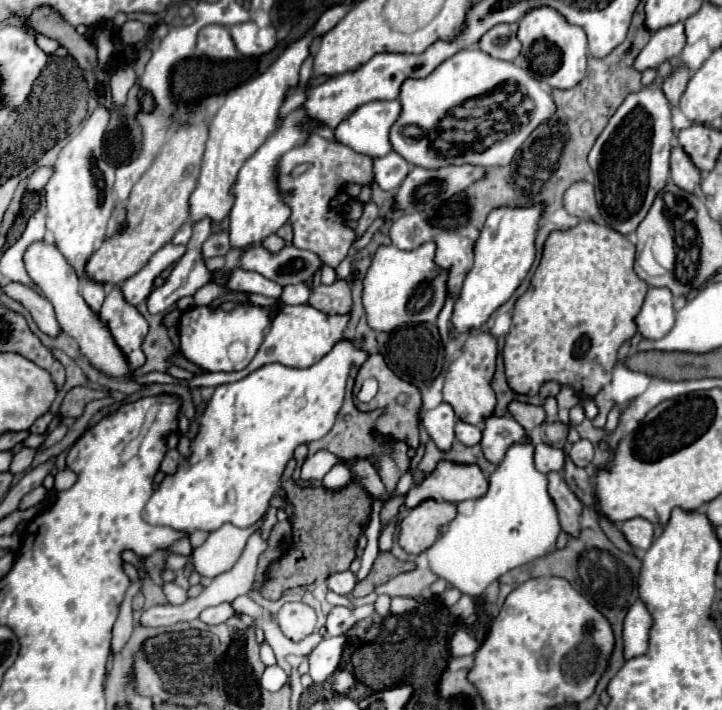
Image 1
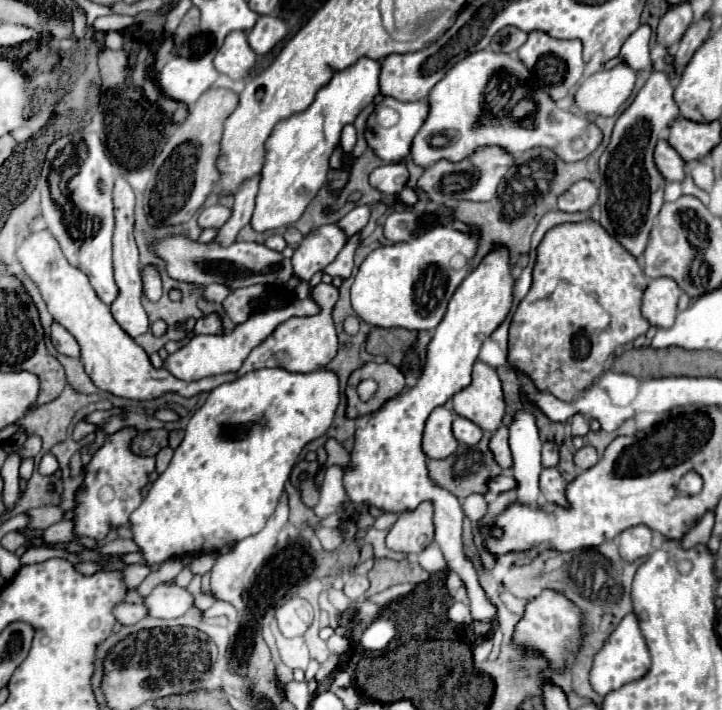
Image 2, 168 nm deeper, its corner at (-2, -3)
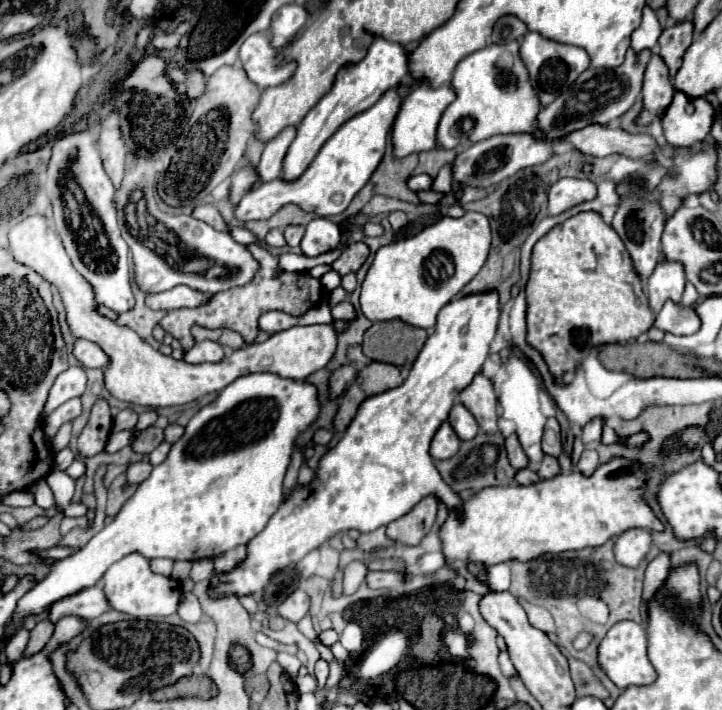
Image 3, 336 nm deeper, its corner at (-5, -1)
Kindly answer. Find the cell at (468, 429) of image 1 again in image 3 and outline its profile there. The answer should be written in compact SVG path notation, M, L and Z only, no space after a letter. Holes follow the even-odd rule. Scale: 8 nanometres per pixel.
M456 403L448 415L448 423L452 425L452 429L456 431L456 435L460 439L474 439L478 433L478 423L474 419L474 415L460 403Z

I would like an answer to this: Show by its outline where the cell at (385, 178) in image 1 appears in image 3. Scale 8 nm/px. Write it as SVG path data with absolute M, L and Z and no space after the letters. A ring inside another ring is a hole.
M414 175L414 177L410 177L408 187L412 191L430 191L432 189L432 177L430 175Z

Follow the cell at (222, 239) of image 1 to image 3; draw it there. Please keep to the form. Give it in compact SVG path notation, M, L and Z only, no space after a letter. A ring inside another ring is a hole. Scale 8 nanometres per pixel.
M290 125L286 129L282 129L272 141L268 141L262 159L258 163L258 175L260 181L254 185L254 189L266 181L272 181L276 177L280 177L280 169L284 163L284 153L288 151L288 145L292 143L292 137L296 137L296 125Z

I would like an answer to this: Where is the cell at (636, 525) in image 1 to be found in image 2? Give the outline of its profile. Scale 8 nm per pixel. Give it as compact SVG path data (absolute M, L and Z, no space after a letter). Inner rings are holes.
M635 525L625 529L619 535L621 543L619 543L619 553L623 559L627 561L635 561L639 557L647 557L651 551L651 539L653 539L653 531L645 525Z

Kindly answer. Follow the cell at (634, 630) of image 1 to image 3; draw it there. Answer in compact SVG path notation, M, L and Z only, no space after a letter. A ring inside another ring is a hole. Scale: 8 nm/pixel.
M634 621L616 623L608 631L608 635L602 639L600 649L598 649L600 651L600 657L598 657L600 665L620 689L626 689L630 685L650 685L656 681L656 671L654 671L652 663L648 661L646 645L648 645L648 639L646 639L644 627Z

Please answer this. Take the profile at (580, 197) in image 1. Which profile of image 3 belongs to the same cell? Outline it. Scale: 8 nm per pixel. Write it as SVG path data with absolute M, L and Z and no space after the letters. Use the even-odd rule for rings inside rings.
M564 177L556 181L556 185L552 185L548 193L548 211L550 215L560 215L562 211L572 209L574 205L580 205L594 197L596 197L596 185L592 181Z

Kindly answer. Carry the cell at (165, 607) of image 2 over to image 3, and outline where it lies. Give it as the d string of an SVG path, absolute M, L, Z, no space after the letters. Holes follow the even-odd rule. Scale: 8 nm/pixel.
M130 553L128 557L122 557L114 565L110 565L102 577L104 583L104 595L108 597L108 605L114 611L128 613L136 619L144 617L166 617L176 613L182 589L180 583L172 577L164 577L150 571L150 559L146 559L140 553Z

